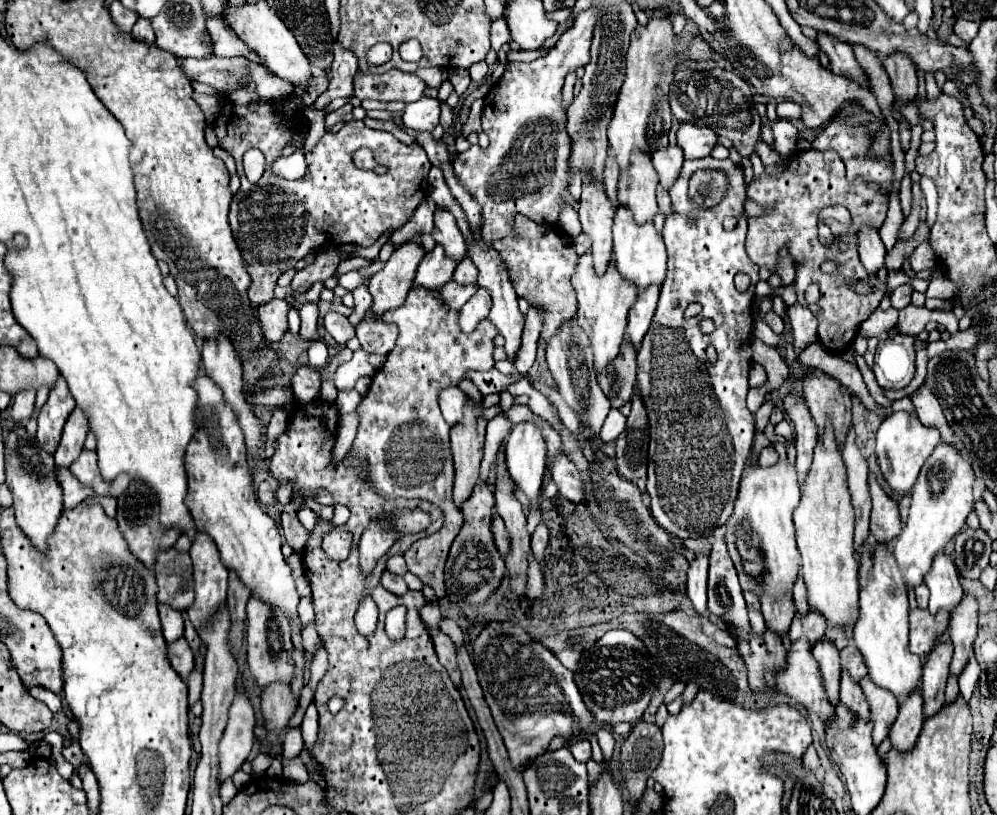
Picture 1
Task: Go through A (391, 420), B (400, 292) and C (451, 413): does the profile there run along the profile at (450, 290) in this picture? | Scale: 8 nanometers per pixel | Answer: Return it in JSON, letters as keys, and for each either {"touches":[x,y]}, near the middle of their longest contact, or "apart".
{"A":{"touches":[445,302]},"B":"apart","C":"apart"}

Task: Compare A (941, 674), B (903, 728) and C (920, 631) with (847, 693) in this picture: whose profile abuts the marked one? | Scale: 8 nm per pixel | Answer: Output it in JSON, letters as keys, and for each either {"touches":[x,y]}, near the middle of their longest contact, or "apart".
{"A":"apart","B":"apart","C":"apart"}

